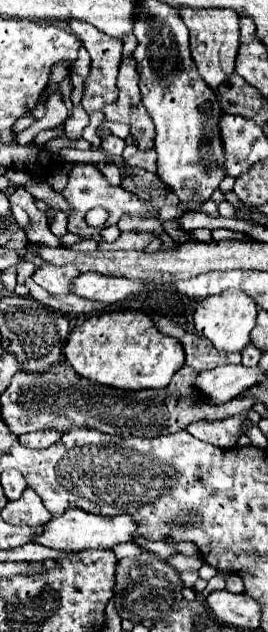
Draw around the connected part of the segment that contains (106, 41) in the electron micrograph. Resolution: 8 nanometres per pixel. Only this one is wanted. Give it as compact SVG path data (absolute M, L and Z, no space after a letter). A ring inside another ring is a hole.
M71 18L71 20L67 20L67 24L73 30L73 34L81 38L85 50L91 56L91 72L89 72L89 76L83 82L83 86L85 86L85 90L83 90L83 108L87 112L103 110L103 106L107 106L109 102L115 102L115 98L117 98L115 80L117 80L119 64L121 64L123 42L121 42L121 38L111 38L111 36L103 34L101 30L95 30L95 26L87 26L87 22L79 22L79 20Z

